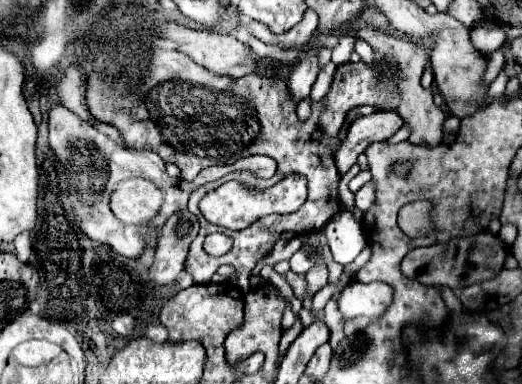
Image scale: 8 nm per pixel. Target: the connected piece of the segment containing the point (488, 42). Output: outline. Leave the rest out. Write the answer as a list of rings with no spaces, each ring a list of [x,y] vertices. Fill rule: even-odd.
[[[479,26],[479,28],[473,28],[471,30],[471,42],[473,46],[481,52],[481,54],[491,54],[495,50],[499,50],[505,42],[505,30],[503,28],[485,28],[485,26]]]

